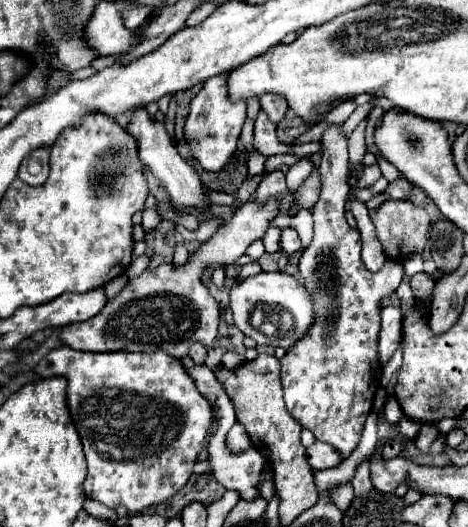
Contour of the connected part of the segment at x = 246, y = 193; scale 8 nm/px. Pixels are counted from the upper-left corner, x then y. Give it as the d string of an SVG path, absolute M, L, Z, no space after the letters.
M256 177L256 179L246 179L242 185L240 185L240 189L238 189L238 205L242 205L242 203L246 203L250 197L252 197L252 193L256 191L256 187L258 187L258 183L260 183L260 179L262 177Z

